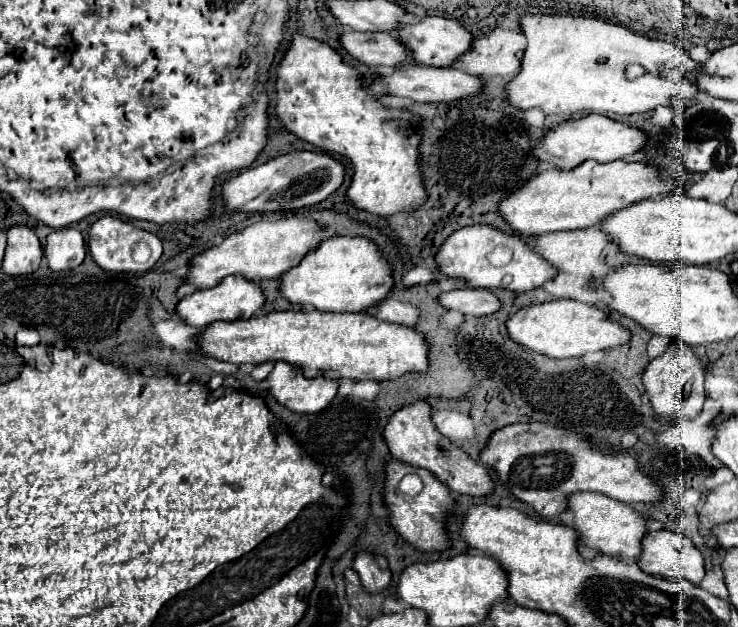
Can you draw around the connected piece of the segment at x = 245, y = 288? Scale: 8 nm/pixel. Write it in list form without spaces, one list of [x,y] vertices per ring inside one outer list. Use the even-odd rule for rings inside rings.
[[[229,276],[225,280],[221,280],[221,284],[207,288],[207,290],[197,290],[193,294],[189,294],[187,298],[179,300],[177,304],[177,316],[195,328],[205,328],[205,324],[211,324],[215,320],[225,320],[225,322],[233,322],[233,320],[245,320],[251,318],[255,310],[259,310],[263,306],[265,298],[263,292],[257,284],[241,278],[241,276]]]

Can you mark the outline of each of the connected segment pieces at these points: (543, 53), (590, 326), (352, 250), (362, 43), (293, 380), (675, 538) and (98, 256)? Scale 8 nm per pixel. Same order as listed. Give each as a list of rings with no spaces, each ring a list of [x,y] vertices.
[[[525,14],[519,18],[527,48],[521,58],[521,70],[505,86],[509,104],[521,110],[539,108],[545,114],[635,114],[649,112],[655,106],[667,106],[673,100],[679,108],[691,104],[697,88],[689,80],[667,80],[657,74],[645,74],[637,80],[625,78],[627,64],[641,64],[649,72],[673,70],[687,74],[697,68],[687,52],[675,44],[639,36],[613,22],[593,16],[573,14]]]
[[[553,300],[523,306],[509,316],[505,328],[513,342],[549,358],[579,358],[587,352],[599,352],[629,340],[629,332],[617,322],[609,320],[605,312],[577,300]]]
[[[335,236],[309,250],[297,266],[285,272],[279,294],[291,304],[311,304],[321,312],[363,312],[381,302],[391,286],[391,266],[383,260],[379,248],[367,238]]]
[[[345,30],[343,34],[339,34],[339,42],[353,58],[369,66],[385,64],[395,68],[403,62],[409,62],[409,52],[389,32]]]
[[[277,362],[267,376],[267,392],[287,410],[295,414],[317,414],[323,410],[337,392],[337,380],[323,376],[305,378],[297,368]]]
[[[651,530],[645,540],[641,540],[641,556],[637,558],[637,564],[643,572],[647,574],[659,574],[665,578],[677,578],[677,580],[687,580],[693,584],[699,584],[705,576],[703,570],[703,556],[701,552],[693,546],[693,542],[677,532],[671,530]]]
[[[105,214],[89,226],[89,254],[107,272],[145,272],[161,258],[161,240],[147,230],[133,226],[117,216]]]

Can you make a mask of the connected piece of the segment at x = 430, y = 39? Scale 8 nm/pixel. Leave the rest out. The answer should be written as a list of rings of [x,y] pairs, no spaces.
[[[423,16],[419,22],[401,22],[395,30],[395,36],[413,48],[413,62],[423,66],[449,66],[457,56],[469,50],[473,40],[459,22],[441,16]]]

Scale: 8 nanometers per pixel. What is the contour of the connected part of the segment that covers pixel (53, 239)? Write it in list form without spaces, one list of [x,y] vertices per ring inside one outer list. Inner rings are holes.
[[[63,228],[47,236],[47,244],[43,252],[45,252],[49,270],[55,270],[55,272],[73,270],[85,258],[85,240],[79,230]]]

